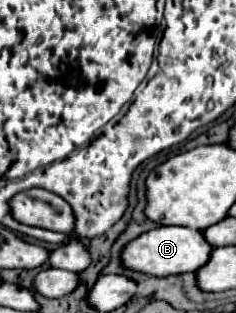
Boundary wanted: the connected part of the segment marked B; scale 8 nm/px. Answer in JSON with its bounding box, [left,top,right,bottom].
[122,225,214,277]

